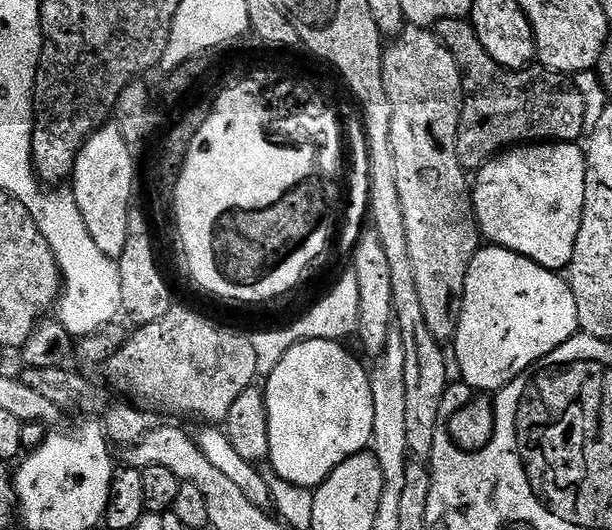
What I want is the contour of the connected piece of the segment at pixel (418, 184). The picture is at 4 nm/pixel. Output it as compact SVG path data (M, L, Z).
M406 25L394 42L397 43L390 50L388 47L384 51L381 67L383 88L387 88L387 100L391 104L391 153L395 156L399 201L403 204L403 220L407 223L407 248L411 251L411 268L415 271L415 286L419 288L427 328L437 342L449 344L457 336L467 272L483 242L477 213L473 211L471 182L465 179L468 177L457 155L457 133L465 93L455 56L451 56L432 29Z

